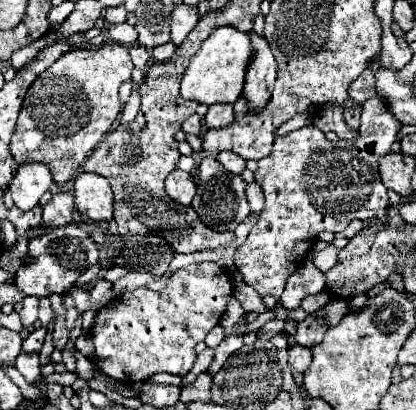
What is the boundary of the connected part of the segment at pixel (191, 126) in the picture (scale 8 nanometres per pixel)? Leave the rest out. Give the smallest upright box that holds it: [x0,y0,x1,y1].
[181,113,201,135]

